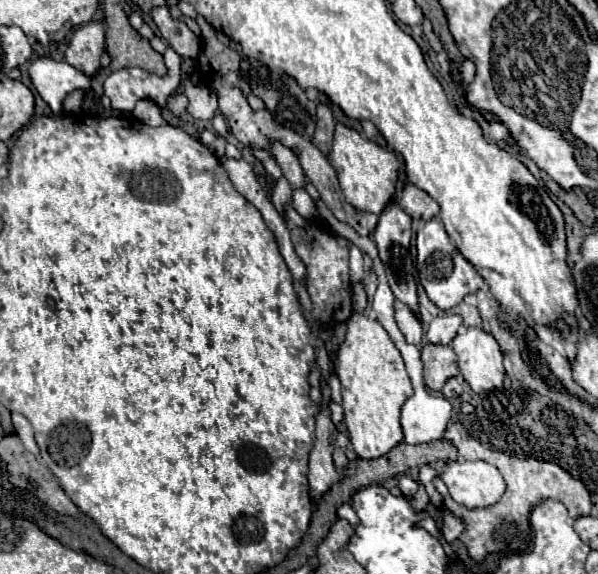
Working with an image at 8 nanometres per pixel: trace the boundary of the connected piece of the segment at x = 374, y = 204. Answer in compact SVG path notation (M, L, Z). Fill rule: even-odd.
M336 123L334 143L332 143L332 151L328 153L328 161L338 173L338 181L346 201L350 205L356 205L356 209L360 211L372 211L380 215L394 195L394 185L400 169L398 157L392 151L380 147L378 143L366 139L358 131L342 123Z

